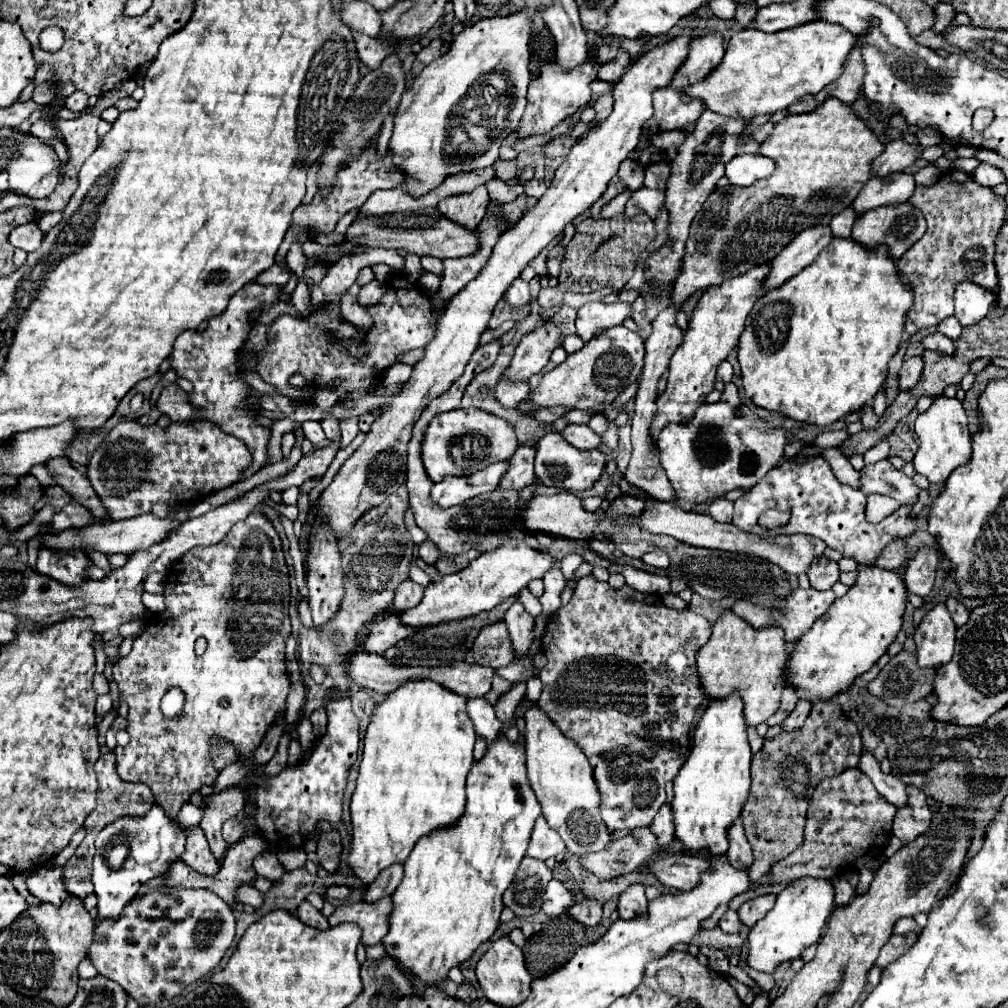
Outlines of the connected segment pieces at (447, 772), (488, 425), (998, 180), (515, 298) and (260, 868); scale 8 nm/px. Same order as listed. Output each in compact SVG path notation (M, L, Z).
M408 680L374 708L366 728L360 776L350 804L354 830L348 864L364 884L370 884L378 872L390 864L404 862L420 836L450 826L462 816L466 804L466 776L474 764L472 750L476 742L476 730L466 704L466 696L456 694L434 680Z
M460 408L432 418L422 442L422 460L428 476L440 482L444 476L468 476L488 464L510 460L518 448L518 438L508 420L478 408Z
M978 164L978 168L972 172L974 180L982 186L998 186L1004 182L1004 172L1000 172L1000 168L992 166L992 164Z
M514 280L512 286L504 292L504 300L510 304L510 306L516 306L516 308L522 308L530 302L530 290L528 290L528 282L524 280Z
M266 850L254 858L254 870L258 876L264 876L268 880L280 880L286 874L286 868L280 864L272 850Z

